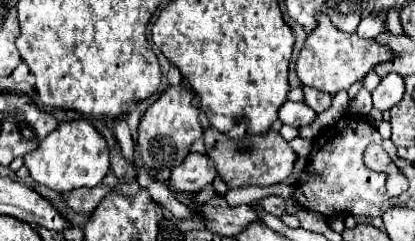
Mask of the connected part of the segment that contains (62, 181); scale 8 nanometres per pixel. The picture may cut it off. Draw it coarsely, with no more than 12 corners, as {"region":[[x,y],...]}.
{"region":[[64,121],[24,157],[36,183],[66,193],[110,169],[106,139]]}

